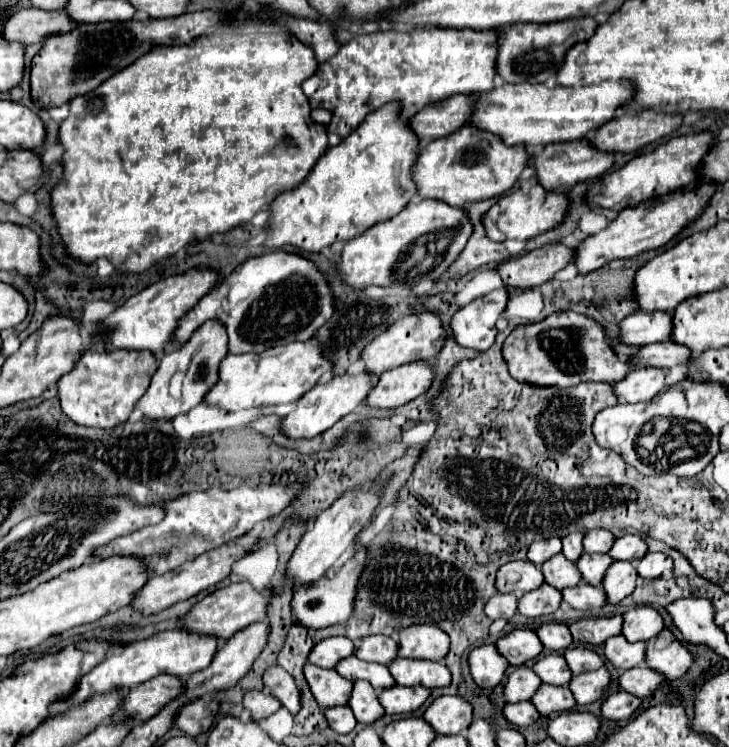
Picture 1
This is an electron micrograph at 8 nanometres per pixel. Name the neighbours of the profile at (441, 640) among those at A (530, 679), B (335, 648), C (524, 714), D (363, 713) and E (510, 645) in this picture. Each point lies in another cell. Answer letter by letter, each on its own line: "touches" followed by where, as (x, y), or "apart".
A: apart
B: apart
C: apart
D: apart
E: apart

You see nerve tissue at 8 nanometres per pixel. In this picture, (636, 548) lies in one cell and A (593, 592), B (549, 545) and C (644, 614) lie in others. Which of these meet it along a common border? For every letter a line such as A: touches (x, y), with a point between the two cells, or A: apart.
A: apart
B: apart
C: apart

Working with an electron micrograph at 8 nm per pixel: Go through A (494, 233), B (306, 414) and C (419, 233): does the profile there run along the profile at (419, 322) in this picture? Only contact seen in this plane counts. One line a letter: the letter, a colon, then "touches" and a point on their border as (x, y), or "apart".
A: apart
B: touches (370, 373)
C: apart

